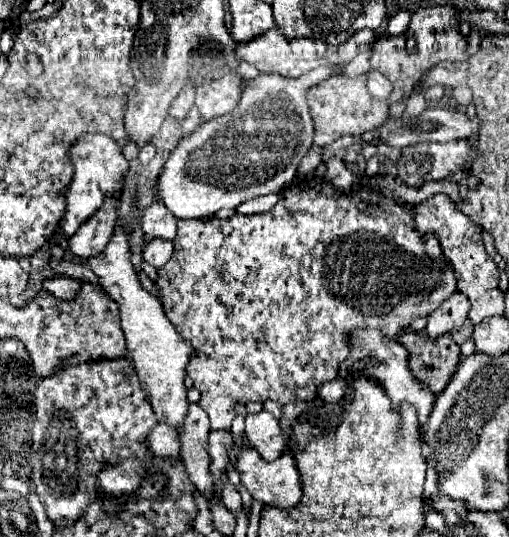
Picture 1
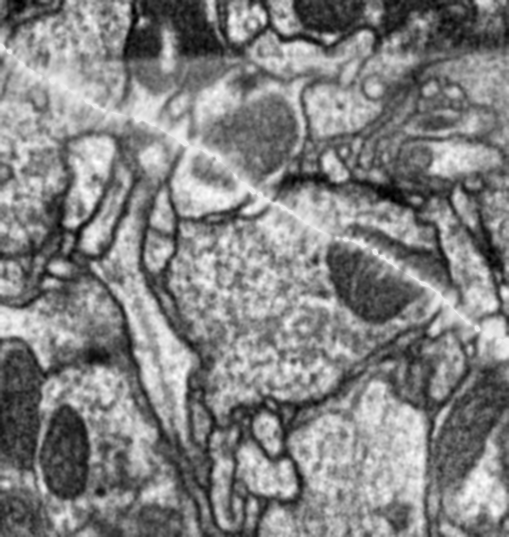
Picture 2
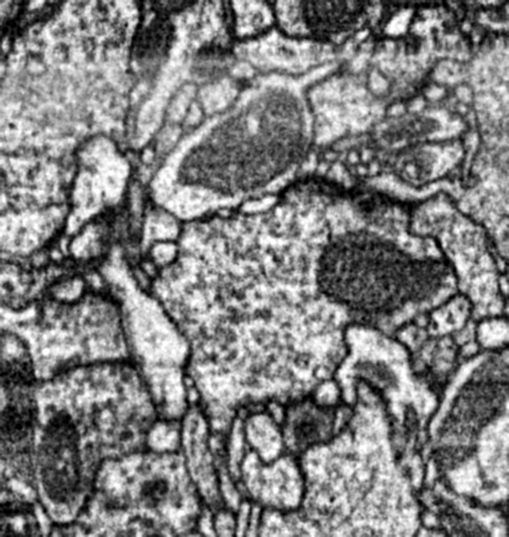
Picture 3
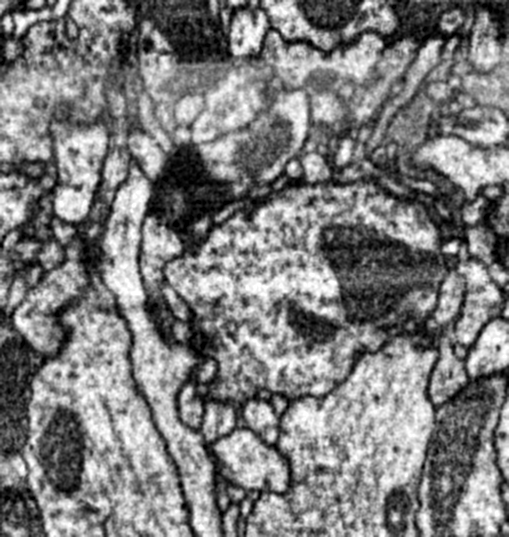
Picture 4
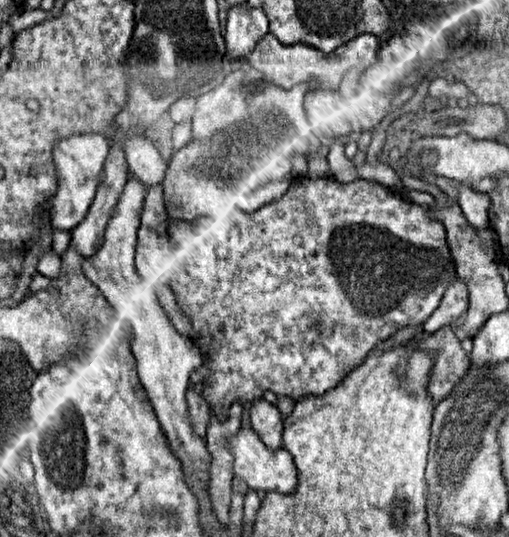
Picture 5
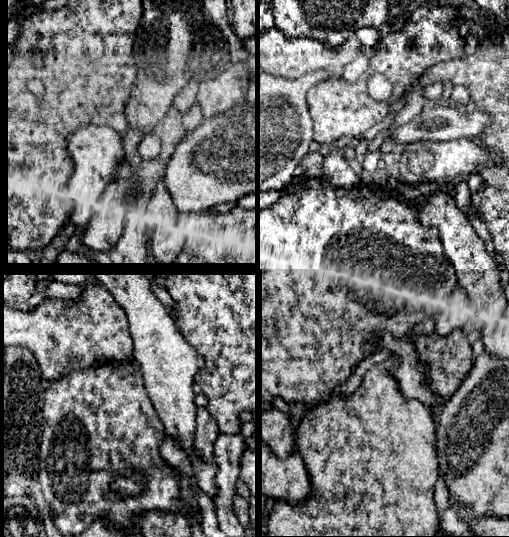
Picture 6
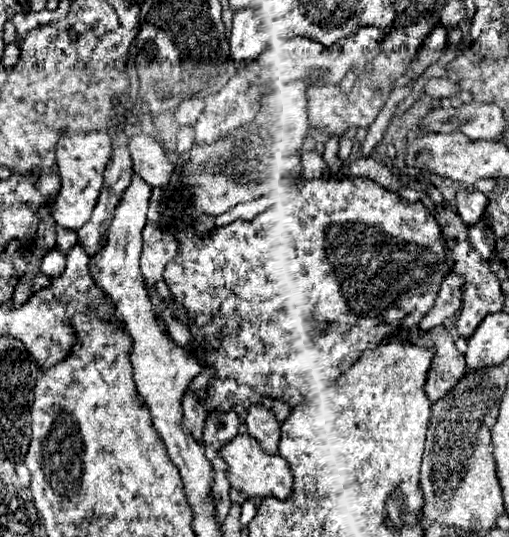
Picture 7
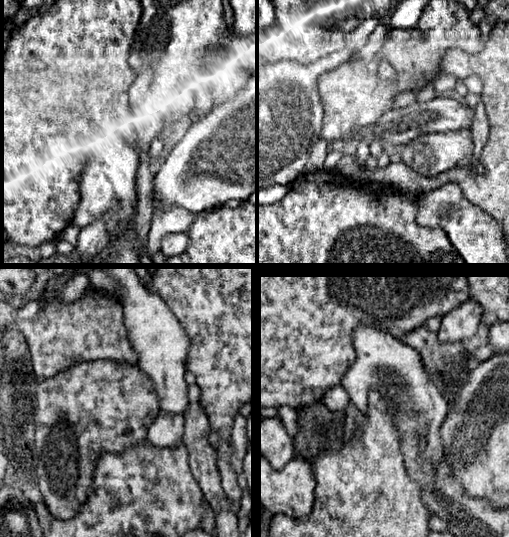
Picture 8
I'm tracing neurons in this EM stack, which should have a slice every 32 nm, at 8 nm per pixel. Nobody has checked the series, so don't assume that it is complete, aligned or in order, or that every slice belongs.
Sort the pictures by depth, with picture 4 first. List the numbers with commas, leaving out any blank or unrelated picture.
4, 7, 5, 2, 6, 1, 3, 8

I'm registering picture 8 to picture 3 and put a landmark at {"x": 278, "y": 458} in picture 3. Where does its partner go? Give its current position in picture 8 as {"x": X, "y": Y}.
{"x": 289, "y": 463}

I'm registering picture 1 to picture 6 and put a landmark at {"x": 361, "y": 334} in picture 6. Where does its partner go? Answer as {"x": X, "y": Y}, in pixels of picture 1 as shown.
{"x": 350, "y": 335}

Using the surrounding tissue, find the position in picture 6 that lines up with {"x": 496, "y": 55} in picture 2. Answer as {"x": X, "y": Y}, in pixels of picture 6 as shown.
{"x": 500, "y": 56}

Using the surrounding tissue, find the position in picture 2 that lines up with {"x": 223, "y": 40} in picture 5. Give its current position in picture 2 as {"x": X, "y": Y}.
{"x": 223, "y": 34}

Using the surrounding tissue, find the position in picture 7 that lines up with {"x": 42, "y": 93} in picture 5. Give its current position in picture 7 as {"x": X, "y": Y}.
{"x": 47, "y": 93}

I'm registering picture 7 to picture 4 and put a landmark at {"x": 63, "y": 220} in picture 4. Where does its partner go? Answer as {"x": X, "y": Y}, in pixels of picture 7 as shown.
{"x": 64, "y": 224}

